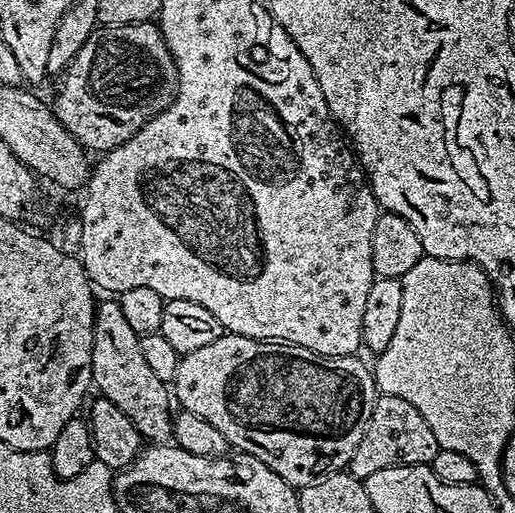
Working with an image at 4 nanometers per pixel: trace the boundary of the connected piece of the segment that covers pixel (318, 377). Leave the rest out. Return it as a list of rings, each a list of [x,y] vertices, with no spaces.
[[[223,332],[215,342],[205,348],[196,348],[196,352],[188,352],[179,357],[172,394],[181,409],[201,416],[202,419],[208,420],[208,424],[216,424],[216,429],[230,441],[235,451],[256,456],[256,460],[268,464],[268,468],[272,468],[272,472],[276,472],[276,476],[283,478],[288,485],[301,488],[309,486],[311,482],[317,482],[325,475],[345,471],[352,460],[352,452],[356,452],[356,444],[360,444],[360,436],[364,432],[368,416],[372,416],[376,397],[371,367],[365,366],[360,359],[358,356],[320,356],[316,352],[308,352],[308,348],[300,348],[287,342],[262,342],[258,338]]]

